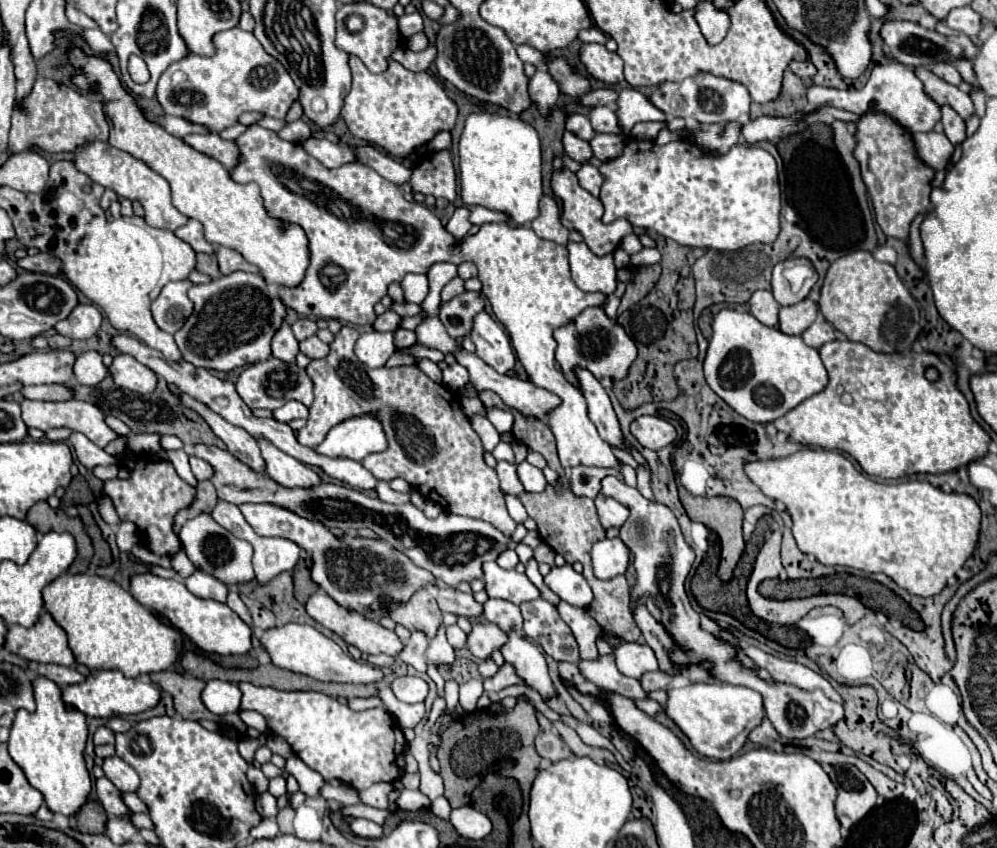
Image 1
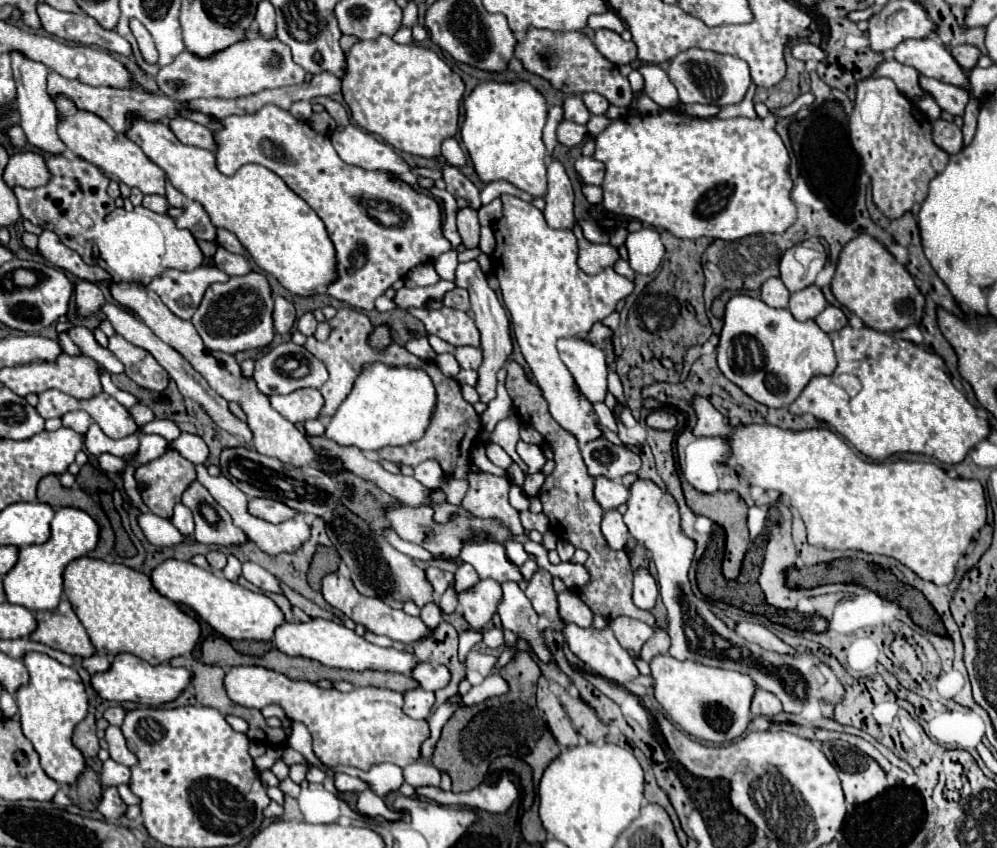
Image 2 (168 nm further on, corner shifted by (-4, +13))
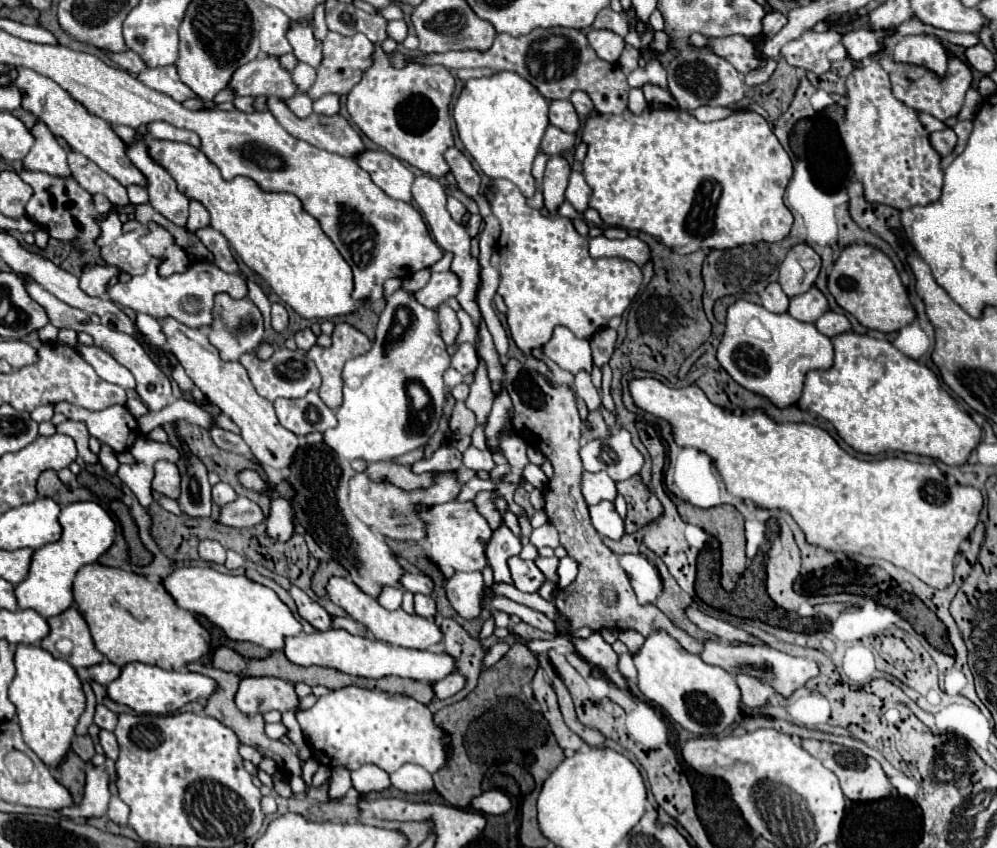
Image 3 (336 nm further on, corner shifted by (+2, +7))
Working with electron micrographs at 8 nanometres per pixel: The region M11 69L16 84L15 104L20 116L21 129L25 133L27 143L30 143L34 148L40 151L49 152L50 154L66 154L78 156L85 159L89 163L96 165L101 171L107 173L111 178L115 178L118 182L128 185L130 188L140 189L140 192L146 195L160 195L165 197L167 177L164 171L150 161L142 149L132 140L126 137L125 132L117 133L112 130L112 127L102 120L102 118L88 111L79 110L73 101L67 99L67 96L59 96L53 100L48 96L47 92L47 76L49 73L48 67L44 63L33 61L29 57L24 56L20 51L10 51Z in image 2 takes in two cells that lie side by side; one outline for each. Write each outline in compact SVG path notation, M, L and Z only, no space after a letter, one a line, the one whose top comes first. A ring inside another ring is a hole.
M10 51L11 69L16 84L15 104L20 116L21 129L25 133L27 143L40 151L49 152L50 154L66 154L67 147L62 143L58 136L57 128L59 113L54 100L48 96L47 76L48 67L44 63L33 61L24 56L20 51Z
M59 96L54 100L59 113L57 133L68 153L85 159L96 165L101 171L107 173L118 182L130 188L140 189L146 195L160 195L165 197L167 177L164 171L150 161L142 149L126 137L125 132L117 133L102 118L88 111L79 110L67 96Z

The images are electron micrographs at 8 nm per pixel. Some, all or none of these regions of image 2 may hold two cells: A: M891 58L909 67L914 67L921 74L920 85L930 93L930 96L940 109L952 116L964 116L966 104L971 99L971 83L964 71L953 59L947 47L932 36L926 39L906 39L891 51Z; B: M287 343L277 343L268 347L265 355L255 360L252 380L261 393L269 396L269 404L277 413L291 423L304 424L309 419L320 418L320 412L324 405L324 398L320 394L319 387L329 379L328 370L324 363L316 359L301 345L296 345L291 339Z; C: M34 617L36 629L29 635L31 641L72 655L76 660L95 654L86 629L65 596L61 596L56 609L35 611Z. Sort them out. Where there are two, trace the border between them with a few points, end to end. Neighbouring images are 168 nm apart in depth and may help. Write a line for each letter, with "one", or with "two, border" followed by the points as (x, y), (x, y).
A: two, border (921, 76), (925, 75), (959, 86), (970, 94)
B: two, border (318, 388), (302, 387), (285, 394), (272, 394), (269, 396)
C: one

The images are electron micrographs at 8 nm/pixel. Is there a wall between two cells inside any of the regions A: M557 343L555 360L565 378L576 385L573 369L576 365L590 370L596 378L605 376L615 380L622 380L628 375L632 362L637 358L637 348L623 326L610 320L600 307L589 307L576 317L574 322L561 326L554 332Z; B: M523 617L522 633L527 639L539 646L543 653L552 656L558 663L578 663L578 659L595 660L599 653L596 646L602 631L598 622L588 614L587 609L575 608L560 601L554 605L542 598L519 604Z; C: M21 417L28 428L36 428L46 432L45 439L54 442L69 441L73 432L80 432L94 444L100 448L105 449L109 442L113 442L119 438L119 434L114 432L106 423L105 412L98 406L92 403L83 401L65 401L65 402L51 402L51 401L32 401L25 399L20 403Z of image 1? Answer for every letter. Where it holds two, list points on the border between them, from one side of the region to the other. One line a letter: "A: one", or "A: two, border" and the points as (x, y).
A: one
B: two, border (556, 605), (555, 607), (561, 619), (575, 639), (580, 658)
C: two, border (45, 431), (53, 427), (63, 426), (73, 431)

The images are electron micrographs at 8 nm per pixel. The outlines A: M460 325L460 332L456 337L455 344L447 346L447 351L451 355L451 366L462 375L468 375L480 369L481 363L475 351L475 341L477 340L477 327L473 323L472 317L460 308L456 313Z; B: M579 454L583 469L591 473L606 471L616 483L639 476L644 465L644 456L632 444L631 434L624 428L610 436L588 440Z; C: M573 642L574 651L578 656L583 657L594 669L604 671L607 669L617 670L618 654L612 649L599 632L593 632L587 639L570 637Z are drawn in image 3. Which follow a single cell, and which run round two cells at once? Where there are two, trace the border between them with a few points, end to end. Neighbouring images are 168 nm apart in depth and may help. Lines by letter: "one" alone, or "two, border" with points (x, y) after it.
A: two, border (474, 344), (467, 341), (463, 342), (451, 356)
B: one
C: one

